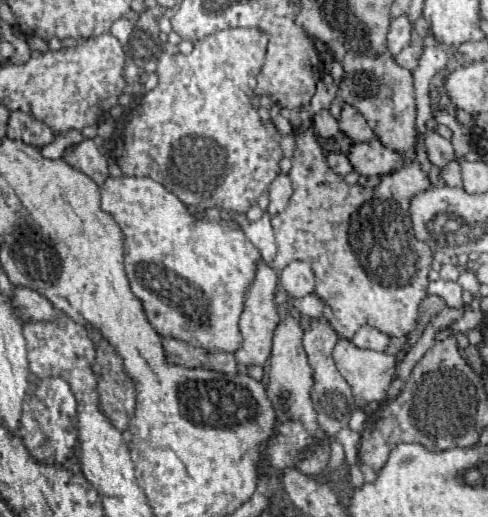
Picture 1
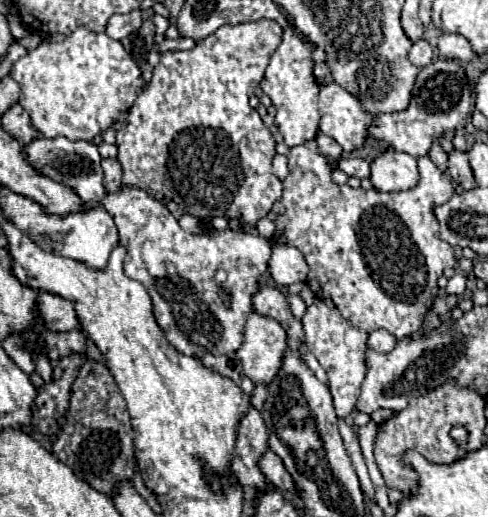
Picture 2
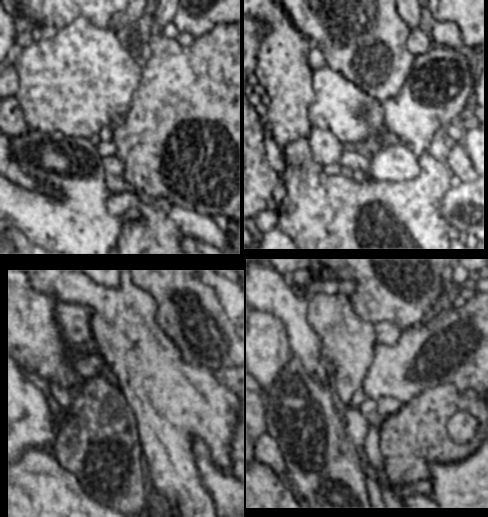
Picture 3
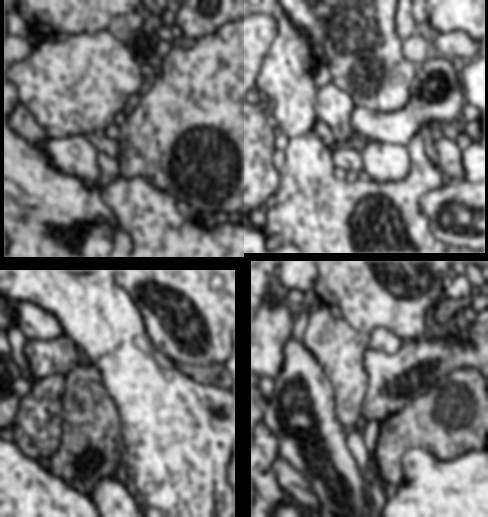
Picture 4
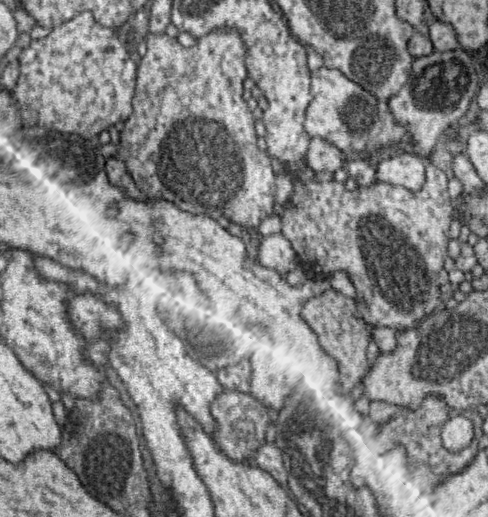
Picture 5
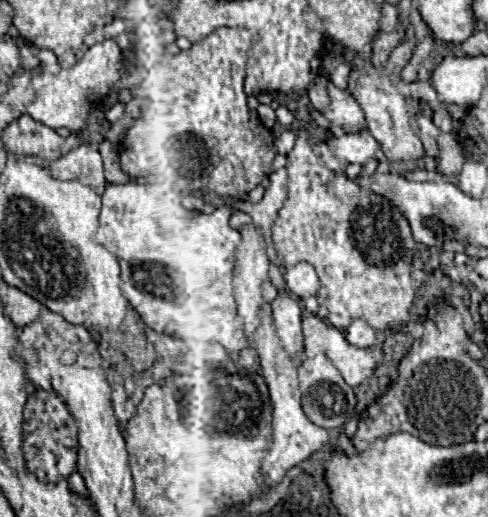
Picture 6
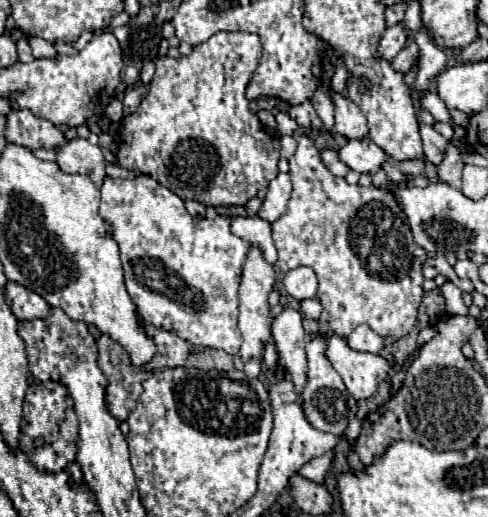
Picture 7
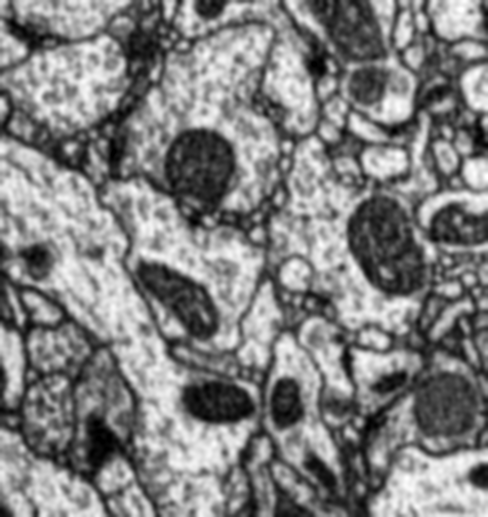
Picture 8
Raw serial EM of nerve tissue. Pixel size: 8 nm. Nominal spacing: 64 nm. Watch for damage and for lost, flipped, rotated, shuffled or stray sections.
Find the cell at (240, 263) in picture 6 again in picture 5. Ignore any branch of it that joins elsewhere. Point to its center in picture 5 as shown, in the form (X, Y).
(274, 378)

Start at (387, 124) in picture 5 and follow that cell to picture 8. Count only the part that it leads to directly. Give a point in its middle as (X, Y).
(336, 110)

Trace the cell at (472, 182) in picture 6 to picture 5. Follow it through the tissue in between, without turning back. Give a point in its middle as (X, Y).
(486, 152)

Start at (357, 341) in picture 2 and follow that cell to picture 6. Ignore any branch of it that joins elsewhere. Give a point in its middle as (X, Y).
(328, 401)

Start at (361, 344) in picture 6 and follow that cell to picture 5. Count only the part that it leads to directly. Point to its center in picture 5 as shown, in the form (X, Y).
(386, 340)

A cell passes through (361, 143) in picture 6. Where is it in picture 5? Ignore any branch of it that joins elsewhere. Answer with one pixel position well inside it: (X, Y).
(402, 169)

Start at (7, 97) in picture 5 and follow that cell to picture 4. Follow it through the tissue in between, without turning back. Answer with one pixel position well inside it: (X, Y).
(22, 120)

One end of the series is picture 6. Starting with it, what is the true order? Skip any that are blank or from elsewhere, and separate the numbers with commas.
6, 7, 1, 8, 4, 2, 3, 5

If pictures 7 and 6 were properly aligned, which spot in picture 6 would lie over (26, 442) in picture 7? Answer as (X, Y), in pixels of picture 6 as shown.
(27, 448)

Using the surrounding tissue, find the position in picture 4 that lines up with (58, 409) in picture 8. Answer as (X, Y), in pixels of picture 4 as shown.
(48, 420)

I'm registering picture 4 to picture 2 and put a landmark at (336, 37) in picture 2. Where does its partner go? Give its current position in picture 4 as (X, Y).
(332, 31)

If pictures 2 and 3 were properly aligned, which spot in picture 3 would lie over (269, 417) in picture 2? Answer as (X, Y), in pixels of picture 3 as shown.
(270, 408)

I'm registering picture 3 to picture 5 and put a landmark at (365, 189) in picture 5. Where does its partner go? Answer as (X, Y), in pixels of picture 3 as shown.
(366, 185)

